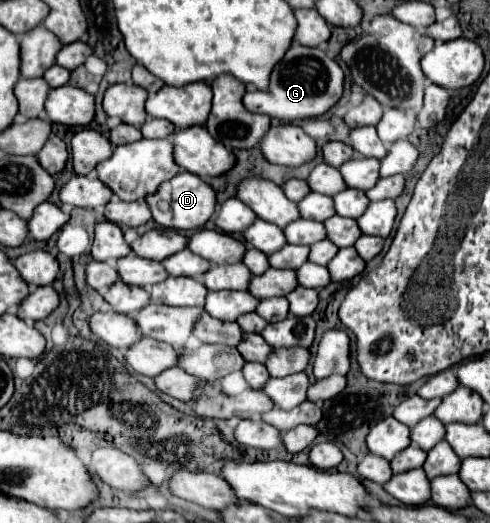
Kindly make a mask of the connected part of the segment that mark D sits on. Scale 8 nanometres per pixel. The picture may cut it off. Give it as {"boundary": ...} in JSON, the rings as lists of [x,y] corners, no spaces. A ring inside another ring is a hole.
{"boundary":[[[180,171],[178,175],[174,175],[174,179],[168,179],[166,183],[162,183],[162,187],[158,187],[156,193],[146,195],[146,203],[152,211],[152,219],[158,225],[176,229],[176,231],[196,231],[212,217],[216,207],[216,193],[198,175]]]}

